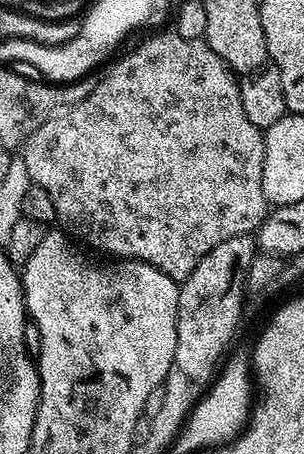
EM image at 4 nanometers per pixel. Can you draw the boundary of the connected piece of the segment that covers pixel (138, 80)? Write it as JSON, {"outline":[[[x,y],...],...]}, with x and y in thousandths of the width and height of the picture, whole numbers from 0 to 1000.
{"outline":[[[572,70],[510,75],[477,86],[447,110],[424,112],[395,137],[372,137],[349,148],[332,185],[319,185],[319,194],[306,194],[306,203],[293,203],[266,229],[224,233],[148,264],[148,273],[135,273],[135,282],[122,282],[122,291],[89,304],[69,324],[69,346],[95,374],[105,403],[161,423],[191,496],[237,526],[257,529],[276,544],[303,542],[286,546],[329,551],[339,557],[329,562],[378,573],[447,568],[457,577],[503,581],[503,590],[543,599],[543,608],[599,626],[635,590],[648,590],[648,581],[661,581],[661,573],[674,573],[674,564],[714,546],[714,537],[740,537],[740,529],[766,529],[766,520],[822,518],[849,509],[852,496],[878,478],[885,447],[859,405],[872,352],[868,289],[839,280],[819,267],[819,256],[806,256],[806,238],[793,238],[786,172],[773,156],[734,139],[727,123],[714,123],[714,115],[701,115],[678,90],[609,88],[609,79]]]}

